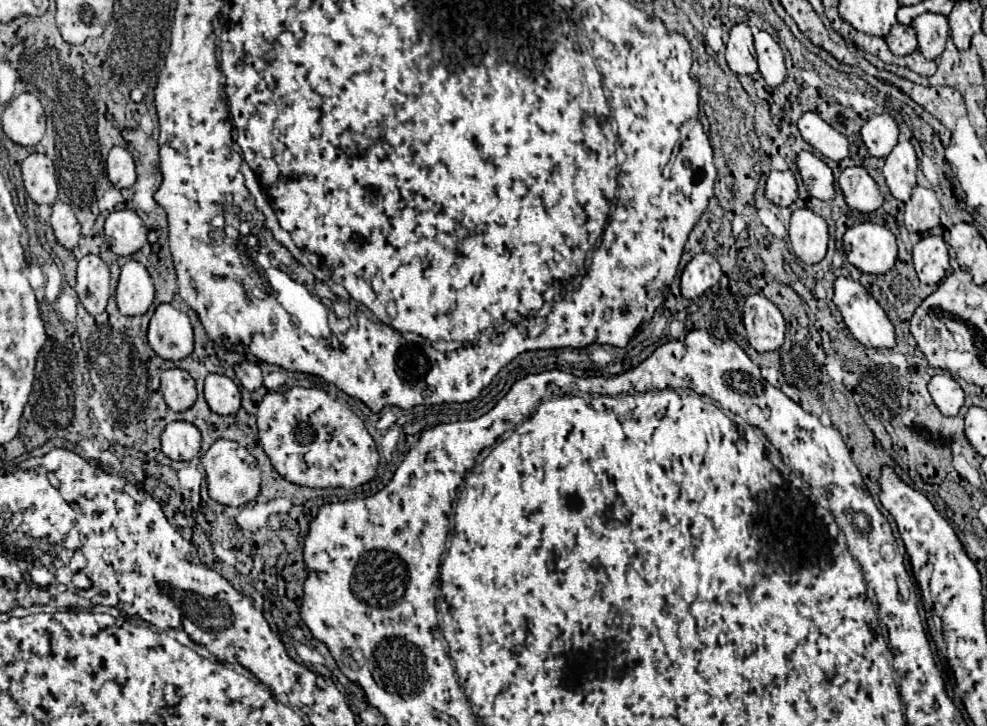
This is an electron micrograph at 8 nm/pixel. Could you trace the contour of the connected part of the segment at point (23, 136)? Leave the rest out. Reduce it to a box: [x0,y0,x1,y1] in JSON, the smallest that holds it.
[1,94,45,146]

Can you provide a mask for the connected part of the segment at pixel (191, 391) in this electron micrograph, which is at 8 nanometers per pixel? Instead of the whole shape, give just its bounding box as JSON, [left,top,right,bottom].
[161,368,197,412]

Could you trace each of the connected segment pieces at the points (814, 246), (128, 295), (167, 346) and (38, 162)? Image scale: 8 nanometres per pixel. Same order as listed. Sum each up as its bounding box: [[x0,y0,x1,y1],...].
[[789,210,827,264],[117,260,153,316],[147,304,193,360],[23,154,57,206]]

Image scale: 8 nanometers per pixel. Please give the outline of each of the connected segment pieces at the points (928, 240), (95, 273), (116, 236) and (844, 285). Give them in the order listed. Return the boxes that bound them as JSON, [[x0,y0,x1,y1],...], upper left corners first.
[[913,236,949,284],[77,254,109,314],[105,210,147,256],[833,276,895,348]]

